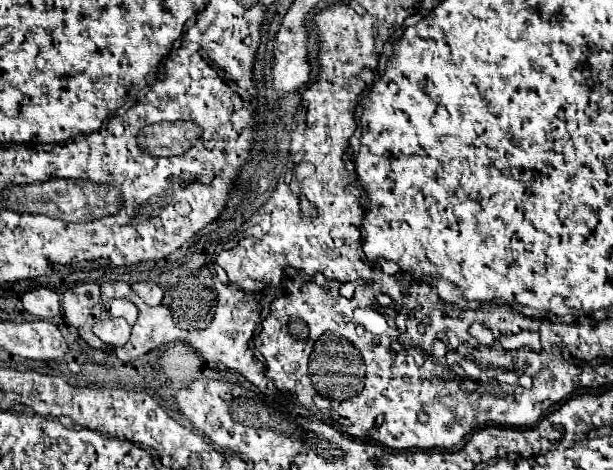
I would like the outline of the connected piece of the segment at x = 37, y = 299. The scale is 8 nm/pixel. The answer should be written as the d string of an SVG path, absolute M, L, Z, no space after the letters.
M36 288L22 296L24 310L32 316L50 320L60 312L60 296L50 288Z

